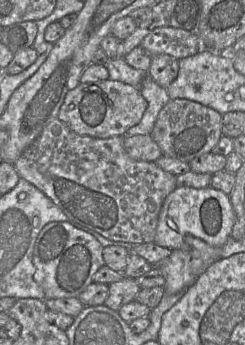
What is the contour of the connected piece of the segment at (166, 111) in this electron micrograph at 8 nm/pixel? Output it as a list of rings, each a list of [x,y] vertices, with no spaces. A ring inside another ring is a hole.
[[[170,99],[160,110],[153,129],[152,139],[162,155],[190,163],[192,160],[212,152],[223,136],[222,115],[216,110],[188,99]]]

